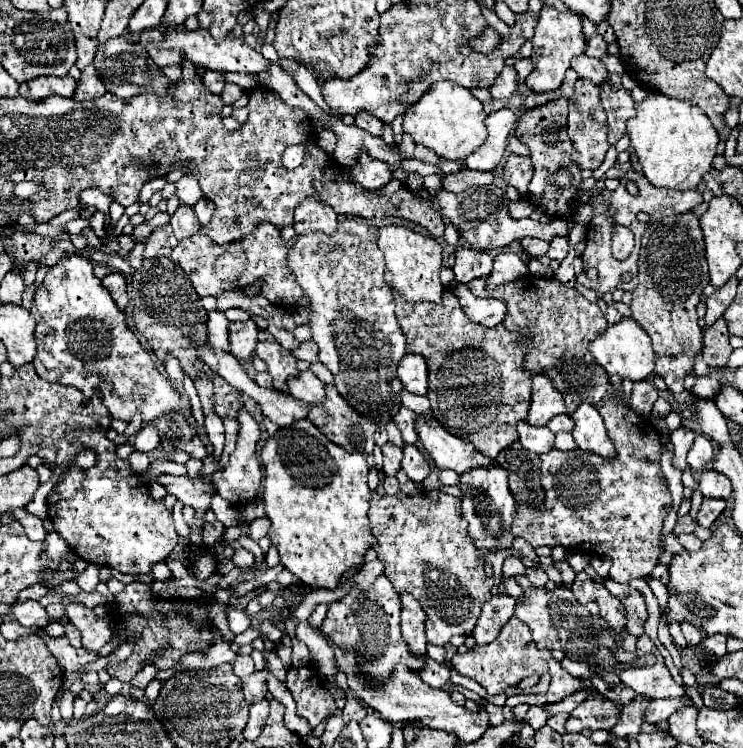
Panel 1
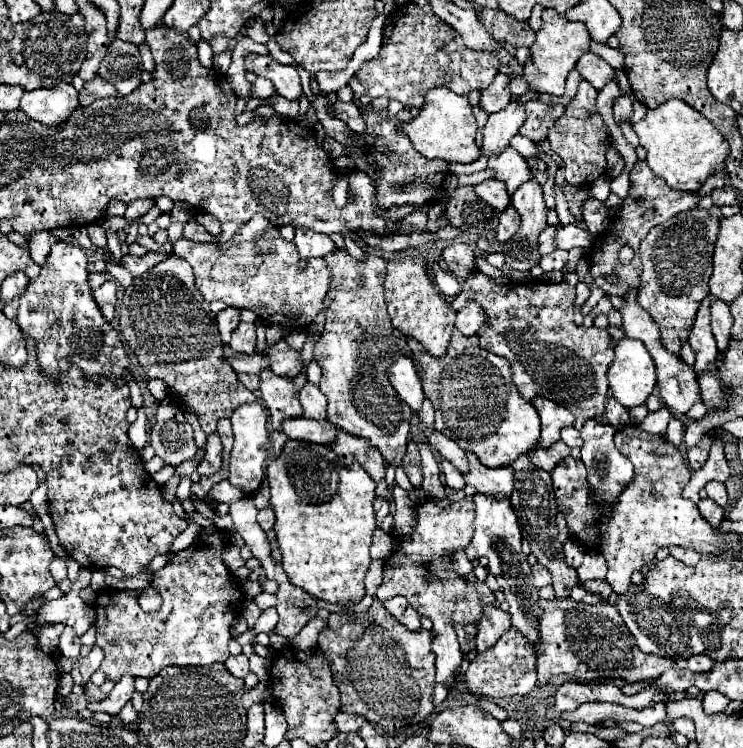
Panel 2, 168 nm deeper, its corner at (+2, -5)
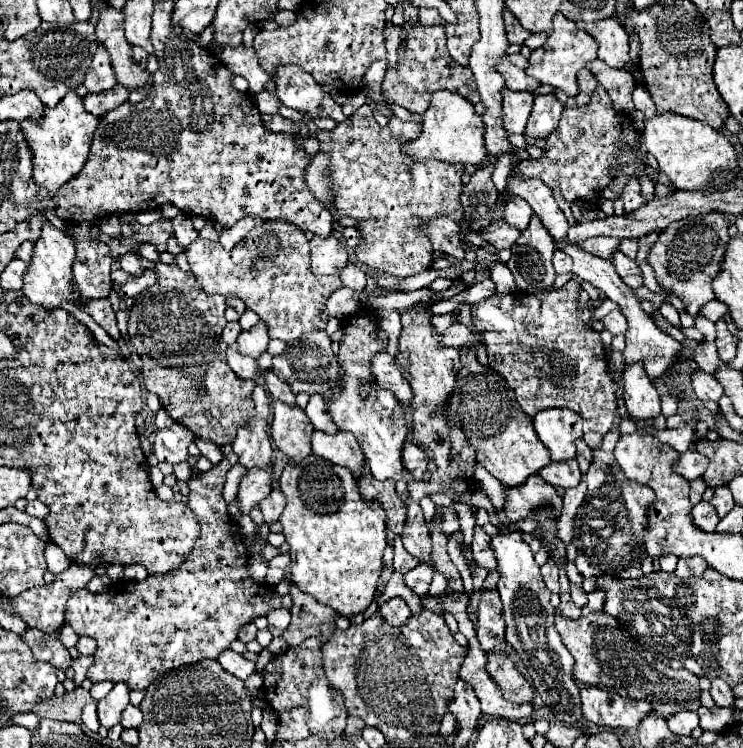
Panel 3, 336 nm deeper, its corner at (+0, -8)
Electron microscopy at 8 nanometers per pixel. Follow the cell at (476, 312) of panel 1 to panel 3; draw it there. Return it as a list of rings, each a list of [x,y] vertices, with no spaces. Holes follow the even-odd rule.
[[[453,322],[451,328],[447,328],[447,330],[443,332],[443,344],[445,344],[445,346],[453,346],[453,348],[471,344],[471,346],[475,348],[475,352],[477,352],[477,358],[479,358],[483,364],[487,364],[485,346],[483,346],[483,344],[477,340],[477,336],[475,336],[465,324],[461,324],[461,322]]]

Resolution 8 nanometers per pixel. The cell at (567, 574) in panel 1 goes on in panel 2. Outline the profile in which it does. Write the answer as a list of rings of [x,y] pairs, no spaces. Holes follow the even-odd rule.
[[[531,467],[527,471],[515,471],[515,493],[511,495],[511,507],[515,509],[521,525],[523,539],[529,541],[533,555],[537,561],[549,569],[553,575],[553,587],[555,595],[559,599],[569,597],[571,587],[577,583],[577,571],[565,563],[563,555],[563,543],[557,539],[557,523],[555,523],[555,513],[557,513],[557,501],[553,493],[553,483],[551,483],[551,473],[541,471],[537,467]]]

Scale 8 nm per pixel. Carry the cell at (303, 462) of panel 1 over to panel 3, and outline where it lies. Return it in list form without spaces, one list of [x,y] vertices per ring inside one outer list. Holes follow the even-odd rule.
[[[307,456],[299,464],[289,462],[279,478],[279,488],[285,494],[287,506],[279,518],[283,536],[289,542],[291,580],[299,590],[317,598],[317,602],[331,606],[341,616],[361,614],[373,602],[385,550],[385,510],[377,500],[365,500],[359,494],[357,480],[347,468],[335,466],[325,458]]]

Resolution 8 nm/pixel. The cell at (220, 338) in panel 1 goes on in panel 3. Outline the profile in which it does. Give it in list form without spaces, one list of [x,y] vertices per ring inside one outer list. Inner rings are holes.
[[[271,370],[261,372],[261,376],[263,376],[263,382],[267,384],[267,390],[269,390],[269,394],[273,398],[277,398],[277,400],[281,400],[285,404],[295,404],[295,394],[291,392],[289,384],[285,384],[281,378],[277,378]]]

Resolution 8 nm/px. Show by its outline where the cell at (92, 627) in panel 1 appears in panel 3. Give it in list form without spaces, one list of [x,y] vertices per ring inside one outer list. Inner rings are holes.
[[[88,703],[85,708],[83,708],[81,718],[87,730],[91,730],[91,732],[97,732],[97,730],[99,730],[96,703]]]

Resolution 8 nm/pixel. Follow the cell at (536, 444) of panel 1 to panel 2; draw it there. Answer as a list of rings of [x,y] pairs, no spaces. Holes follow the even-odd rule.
[[[559,441],[559,443],[555,443],[551,449],[533,449],[533,451],[529,453],[529,459],[531,459],[531,463],[533,463],[535,467],[539,467],[539,469],[551,473],[569,453],[571,453],[571,449],[569,449],[563,441]]]

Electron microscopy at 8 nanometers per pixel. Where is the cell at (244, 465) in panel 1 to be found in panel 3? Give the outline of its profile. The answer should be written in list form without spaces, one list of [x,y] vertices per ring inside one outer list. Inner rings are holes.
[[[261,384],[253,390],[253,400],[257,406],[253,420],[249,420],[247,428],[239,428],[233,440],[233,450],[239,456],[239,464],[247,470],[253,468],[269,468],[271,466],[271,442],[267,434],[268,419],[271,416],[271,398]]]

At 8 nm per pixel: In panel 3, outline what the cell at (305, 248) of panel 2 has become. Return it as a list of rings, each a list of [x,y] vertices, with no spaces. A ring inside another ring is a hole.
[[[335,236],[311,238],[311,270],[315,274],[339,274],[349,262],[347,250]]]

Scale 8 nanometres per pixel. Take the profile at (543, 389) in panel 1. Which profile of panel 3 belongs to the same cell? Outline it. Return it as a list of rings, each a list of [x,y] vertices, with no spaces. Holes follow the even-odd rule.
[[[541,410],[533,418],[535,432],[539,440],[549,448],[551,460],[571,460],[575,458],[575,440],[583,436],[581,416],[573,410]]]

